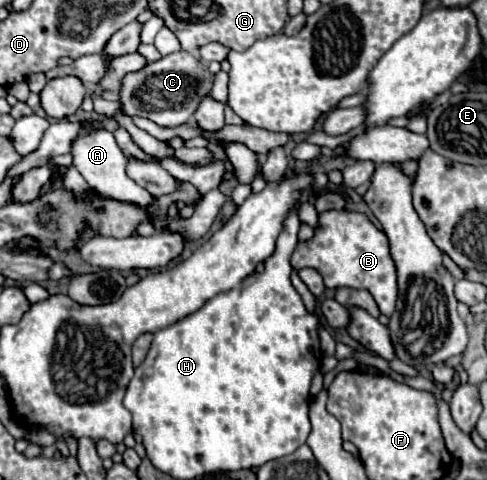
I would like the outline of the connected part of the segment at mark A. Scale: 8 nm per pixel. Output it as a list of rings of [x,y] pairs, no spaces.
[[[105,129],[85,131],[73,141],[73,165],[75,165],[75,169],[85,177],[85,181],[101,197],[107,197],[107,199],[113,199],[113,201],[121,201],[121,203],[131,203],[131,205],[137,205],[141,209],[149,209],[155,203],[155,197],[147,189],[141,189],[133,179],[127,177],[125,165],[129,161],[131,159],[125,157],[125,153],[121,153],[113,133],[109,133]]]

